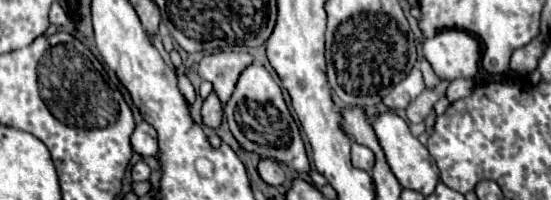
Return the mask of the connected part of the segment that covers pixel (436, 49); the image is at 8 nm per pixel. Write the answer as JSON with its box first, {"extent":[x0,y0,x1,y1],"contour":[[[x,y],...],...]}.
{"extent":[424,29,480,81],"contour":[[[448,29],[424,41],[424,57],[444,81],[474,77],[478,73],[480,45],[470,33]]]}

